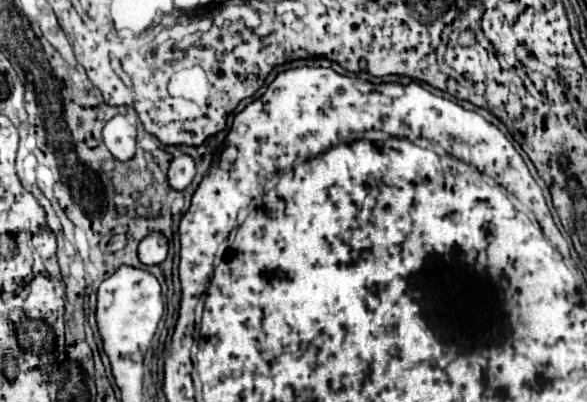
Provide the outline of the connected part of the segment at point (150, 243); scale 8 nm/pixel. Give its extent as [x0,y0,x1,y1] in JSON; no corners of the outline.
[138,233,168,265]

